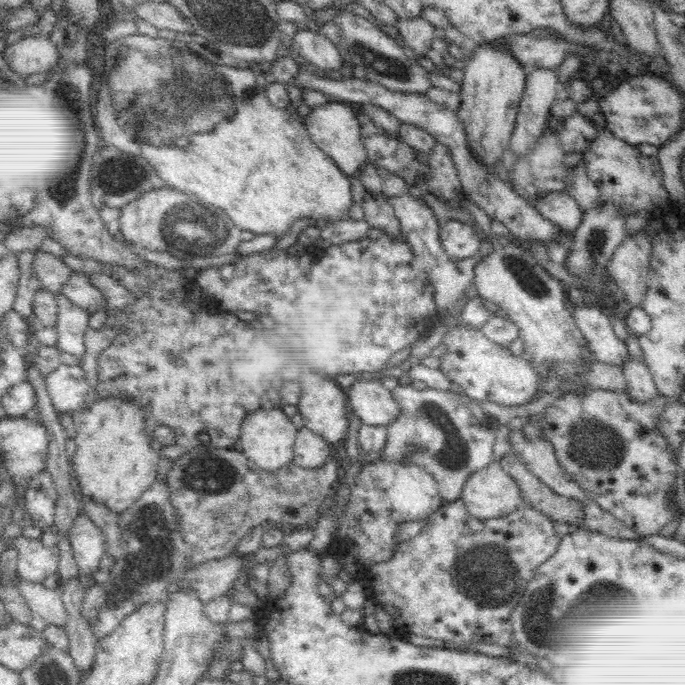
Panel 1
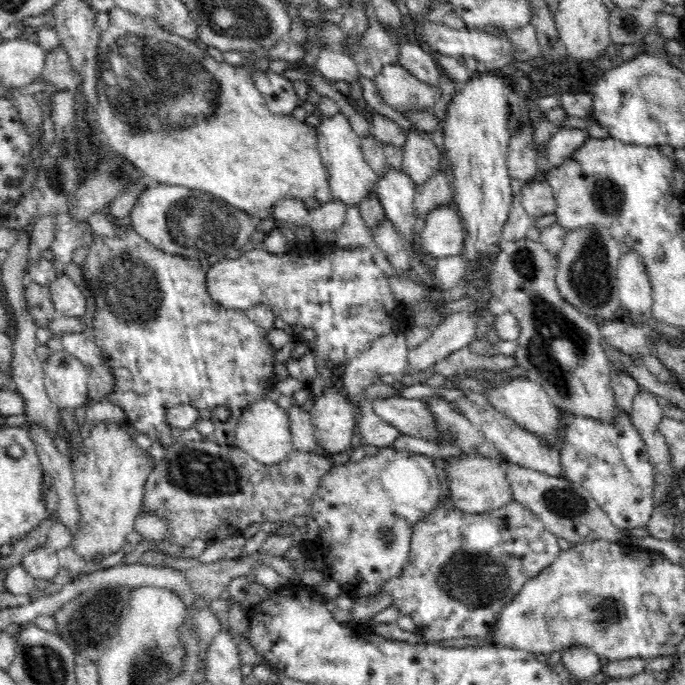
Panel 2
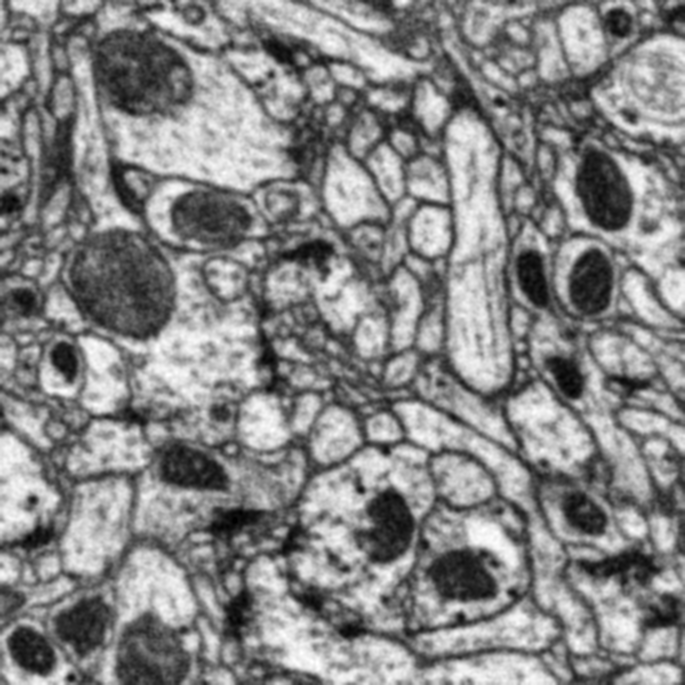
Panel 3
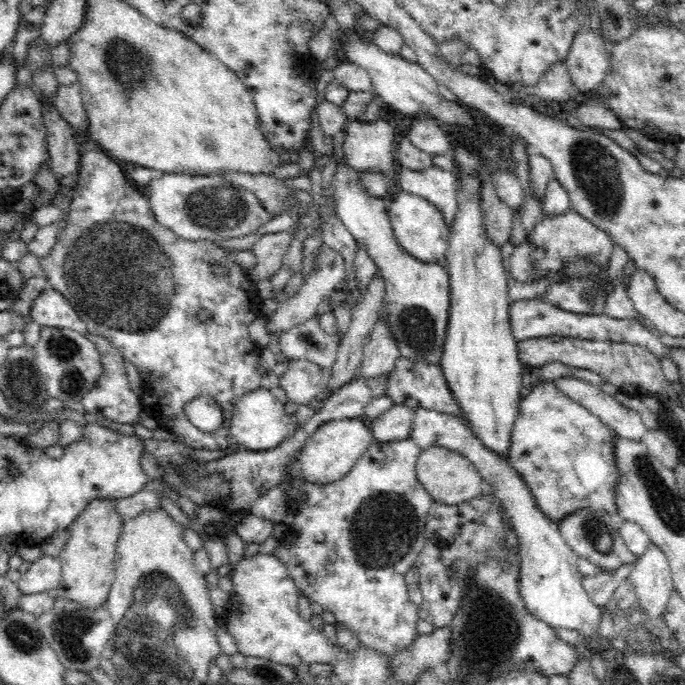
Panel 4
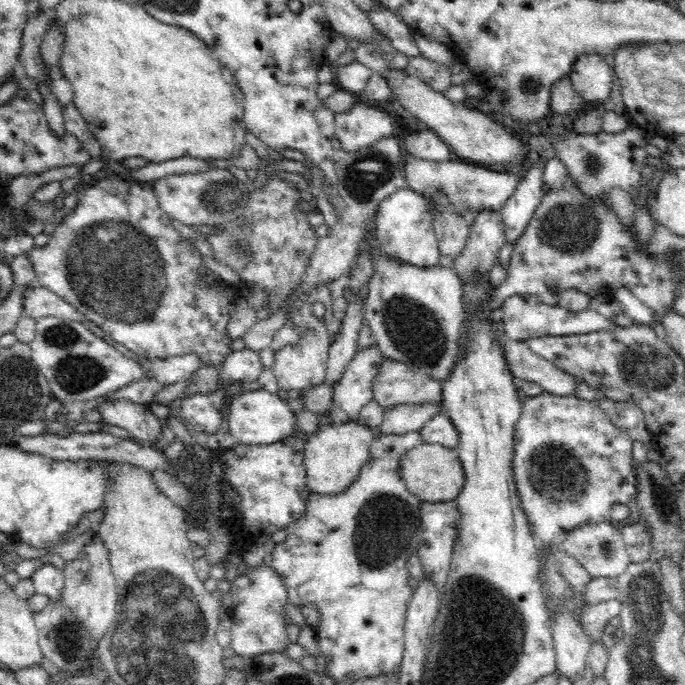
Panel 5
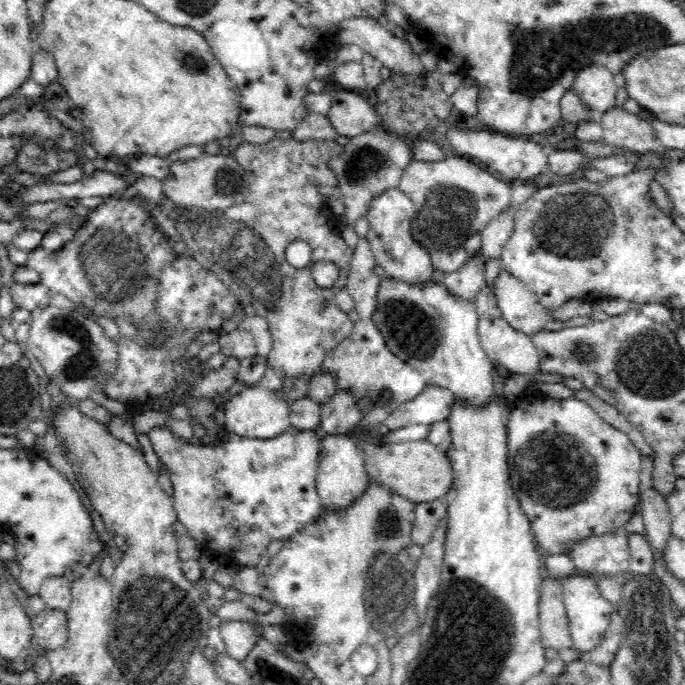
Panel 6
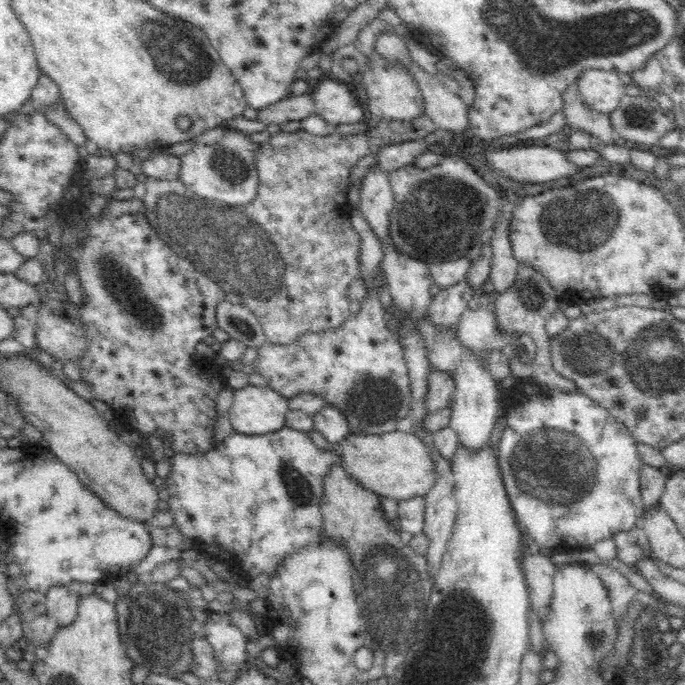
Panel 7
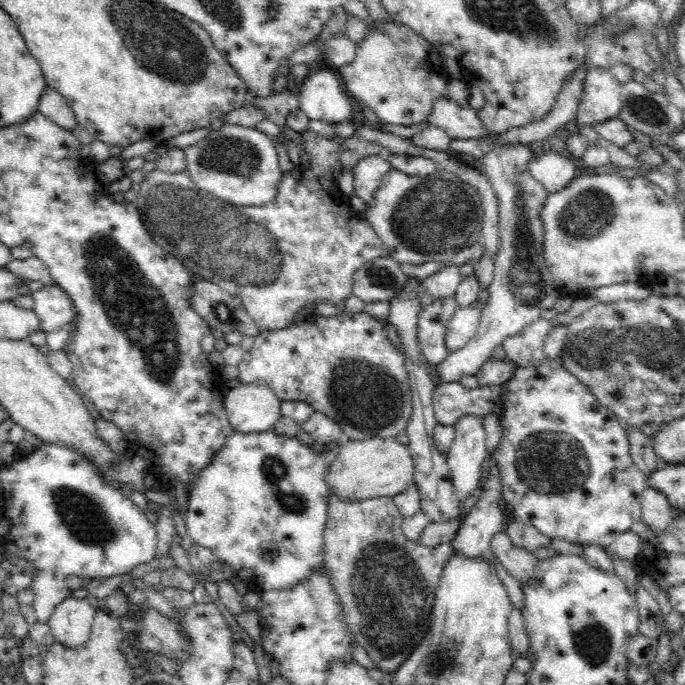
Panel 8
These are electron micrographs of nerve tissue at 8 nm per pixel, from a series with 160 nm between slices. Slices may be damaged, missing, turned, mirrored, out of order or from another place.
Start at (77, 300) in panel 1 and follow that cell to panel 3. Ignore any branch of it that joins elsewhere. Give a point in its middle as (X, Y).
(61, 309)

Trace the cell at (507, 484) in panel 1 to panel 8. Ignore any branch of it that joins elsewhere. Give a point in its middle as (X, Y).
(376, 469)

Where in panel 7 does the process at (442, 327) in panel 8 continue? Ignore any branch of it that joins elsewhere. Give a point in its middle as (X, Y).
(450, 304)

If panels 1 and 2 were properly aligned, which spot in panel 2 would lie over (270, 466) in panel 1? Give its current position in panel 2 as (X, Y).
(270, 466)

